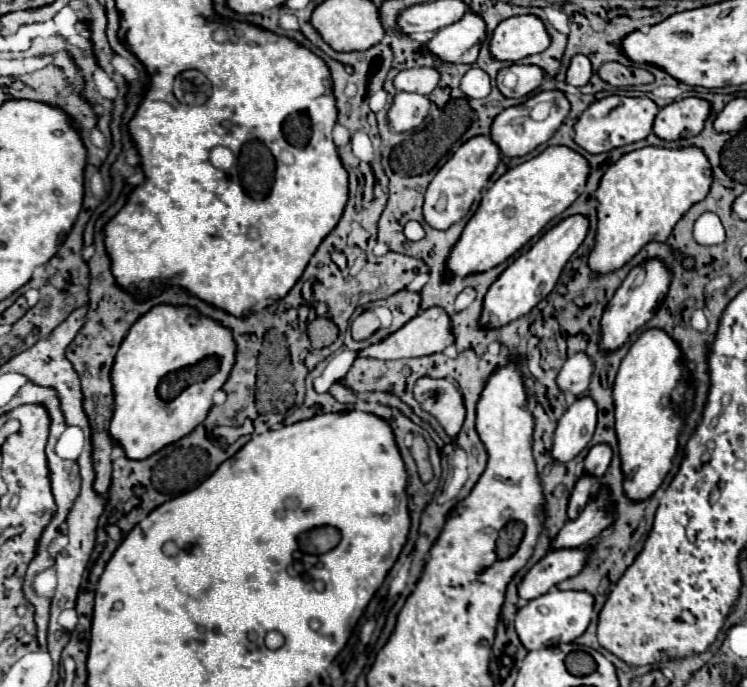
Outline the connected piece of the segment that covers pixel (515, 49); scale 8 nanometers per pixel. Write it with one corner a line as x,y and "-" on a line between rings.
516,15
502,21
492,35
490,53
500,61
516,63
528,55
542,53
552,43
544,21
536,15

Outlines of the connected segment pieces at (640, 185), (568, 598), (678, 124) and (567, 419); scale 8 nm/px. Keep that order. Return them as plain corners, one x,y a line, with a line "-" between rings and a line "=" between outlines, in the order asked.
642,147
622,155
600,179
600,187
596,191
598,199
598,235
596,245
588,257
588,265
594,273
610,273
628,263
646,243
650,241
666,241
672,233
674,225
682,219
682,215
694,205
700,203
712,183
712,167
706,159
706,153
700,147
=
556,589
554,593
540,595
538,599
528,601
518,615
516,615
516,631
522,641
522,645
532,651
532,649
542,649
542,647
556,647
556,643
572,643
576,637
580,637
594,611
594,597
588,591
560,591
=
686,97
662,107
654,121
654,133
660,139
676,141
702,133
710,115
710,101
700,97
=
588,395
578,397
558,421
552,445
552,457
558,461
574,459
592,439
596,429
598,405

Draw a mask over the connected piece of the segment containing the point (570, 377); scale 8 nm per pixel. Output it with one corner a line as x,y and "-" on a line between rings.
576,353
566,359
560,375
558,375
558,387
562,391
572,391
576,395
582,395
590,383
590,375
594,371
594,363
588,355

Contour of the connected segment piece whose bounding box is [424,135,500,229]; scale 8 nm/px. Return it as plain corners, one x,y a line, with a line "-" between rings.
478,135
464,145
446,161
446,165
430,181
424,201
424,219
432,229
448,229
458,223
468,211
474,199
480,195
490,175
500,163
500,147
488,135

